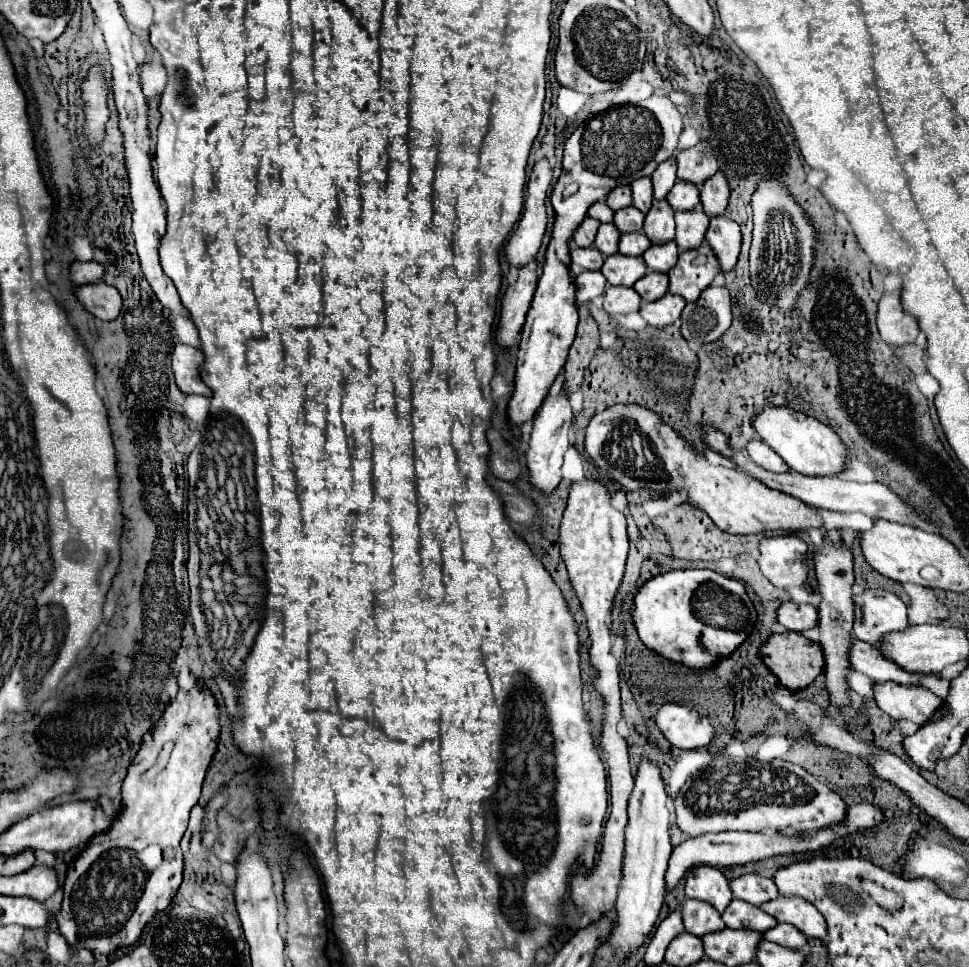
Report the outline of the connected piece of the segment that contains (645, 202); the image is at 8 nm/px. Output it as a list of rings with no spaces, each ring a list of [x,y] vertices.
[[[641,177],[635,179],[631,183],[633,189],[633,207],[637,207],[639,211],[647,213],[651,203],[653,203],[653,185],[651,185],[651,177]]]

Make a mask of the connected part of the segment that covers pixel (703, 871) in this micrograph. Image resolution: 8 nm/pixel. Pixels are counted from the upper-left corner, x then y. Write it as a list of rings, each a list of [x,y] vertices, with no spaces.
[[[701,865],[687,873],[685,895],[689,899],[699,899],[713,905],[719,913],[723,913],[733,899],[733,893],[729,889],[729,881],[725,879],[725,875],[719,869],[707,867],[707,865]]]

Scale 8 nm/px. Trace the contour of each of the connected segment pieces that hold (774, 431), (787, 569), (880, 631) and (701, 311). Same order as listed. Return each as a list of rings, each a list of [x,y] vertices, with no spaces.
[[[767,407],[753,419],[753,427],[765,443],[759,439],[751,441],[747,445],[747,453],[757,465],[761,465],[767,471],[787,473],[791,467],[793,471],[803,475],[831,477],[843,473],[847,467],[849,447],[841,441],[841,437],[831,427],[819,423],[809,415],[803,415],[789,407]]]
[[[781,535],[763,539],[759,545],[759,567],[779,589],[803,587],[809,571],[807,543],[797,535]]]
[[[867,589],[861,597],[855,597],[855,605],[857,623],[853,635],[865,643],[879,645],[887,633],[909,627],[907,605],[889,591]]]
[[[709,285],[695,303],[685,305],[681,321],[681,335],[687,341],[717,341],[731,325],[731,301],[727,287]]]

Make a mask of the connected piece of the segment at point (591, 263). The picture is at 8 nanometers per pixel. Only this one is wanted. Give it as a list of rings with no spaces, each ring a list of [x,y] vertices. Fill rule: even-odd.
[[[573,247],[571,249],[571,263],[577,263],[581,269],[585,269],[585,267],[603,267],[603,261],[605,261],[605,257],[595,247],[587,247],[587,249]]]

